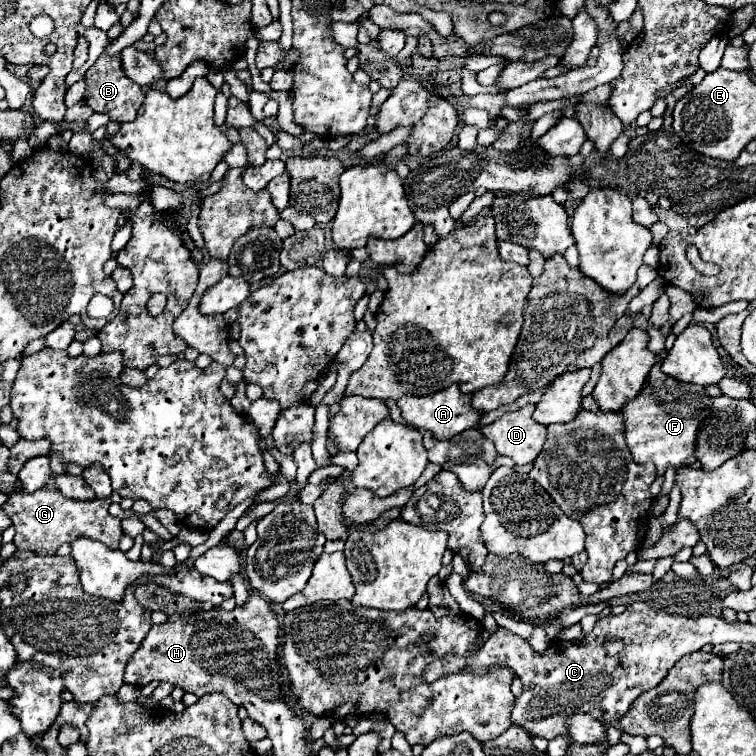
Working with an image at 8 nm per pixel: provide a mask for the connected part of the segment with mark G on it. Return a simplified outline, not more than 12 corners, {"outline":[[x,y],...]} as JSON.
{"outline":[[55,488],[9,494],[17,550],[53,556],[77,536],[117,548],[111,500]]}

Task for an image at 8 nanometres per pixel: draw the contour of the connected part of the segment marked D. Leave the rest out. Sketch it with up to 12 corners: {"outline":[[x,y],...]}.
{"outline":[[533,404],[481,426],[501,456],[529,464],[545,442]]}

